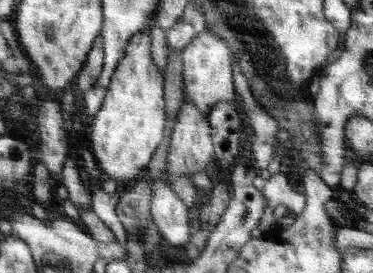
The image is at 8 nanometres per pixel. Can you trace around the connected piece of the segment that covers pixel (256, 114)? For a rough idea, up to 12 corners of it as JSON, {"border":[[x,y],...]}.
{"border":[[233,53],[234,88],[244,100],[254,137],[254,170],[267,168],[276,156],[274,146],[281,128],[252,100],[248,82]]}

